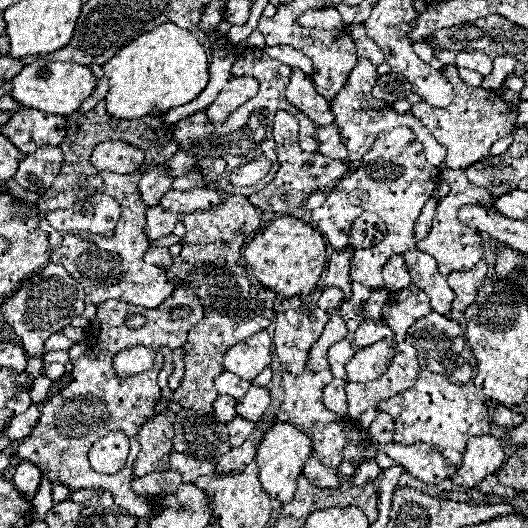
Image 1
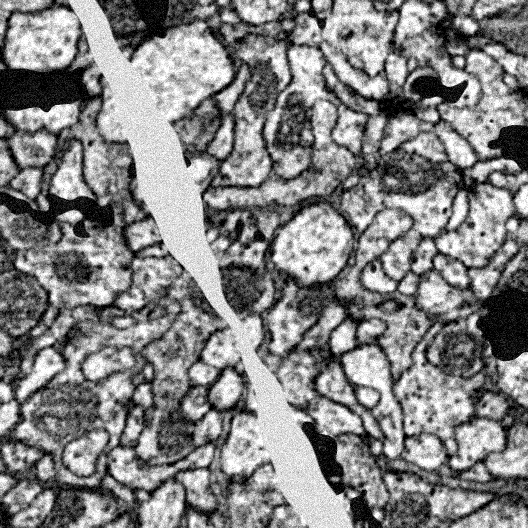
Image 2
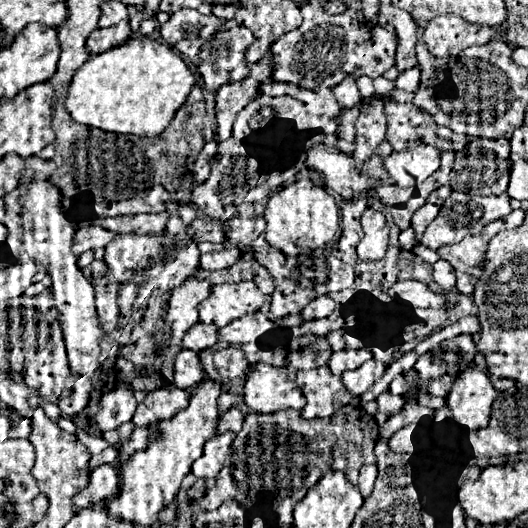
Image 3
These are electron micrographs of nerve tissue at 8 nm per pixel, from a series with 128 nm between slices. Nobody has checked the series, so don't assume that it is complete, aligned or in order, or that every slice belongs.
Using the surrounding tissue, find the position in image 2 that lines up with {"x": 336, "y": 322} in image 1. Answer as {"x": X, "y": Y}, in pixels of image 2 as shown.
{"x": 338, "y": 311}

